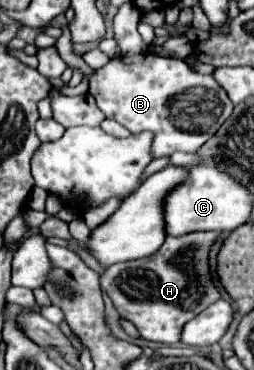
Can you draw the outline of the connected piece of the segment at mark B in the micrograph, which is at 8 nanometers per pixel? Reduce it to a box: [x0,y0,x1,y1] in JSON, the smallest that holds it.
[90,52,232,158]

